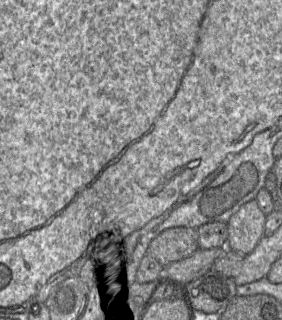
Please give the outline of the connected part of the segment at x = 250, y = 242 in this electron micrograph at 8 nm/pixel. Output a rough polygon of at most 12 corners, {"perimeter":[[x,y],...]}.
{"perimeter":[[256,200],[227,222],[227,248],[244,256],[264,236]]}

